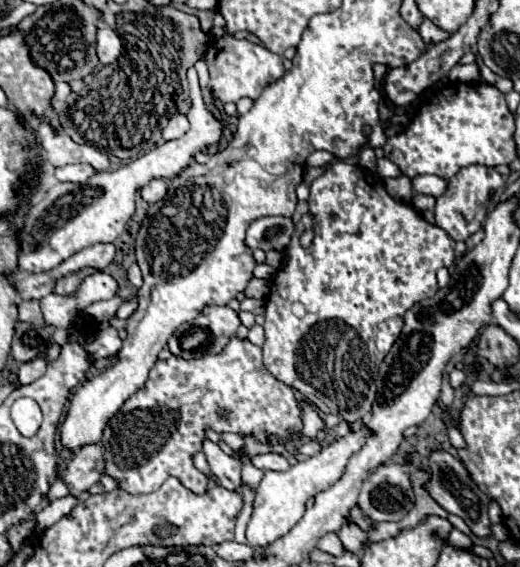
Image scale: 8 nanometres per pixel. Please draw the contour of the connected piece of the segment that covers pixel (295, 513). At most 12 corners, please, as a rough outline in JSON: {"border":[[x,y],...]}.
{"border":[[367,427],[285,473],[265,471],[245,531],[251,547],[287,535],[307,499],[343,475]]}

